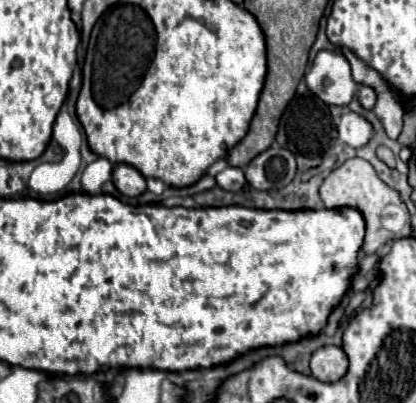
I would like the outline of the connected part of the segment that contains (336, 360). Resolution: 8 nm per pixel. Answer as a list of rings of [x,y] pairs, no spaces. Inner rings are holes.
[[[321,347],[311,357],[311,373],[319,381],[339,381],[347,373],[347,355],[341,347]]]

